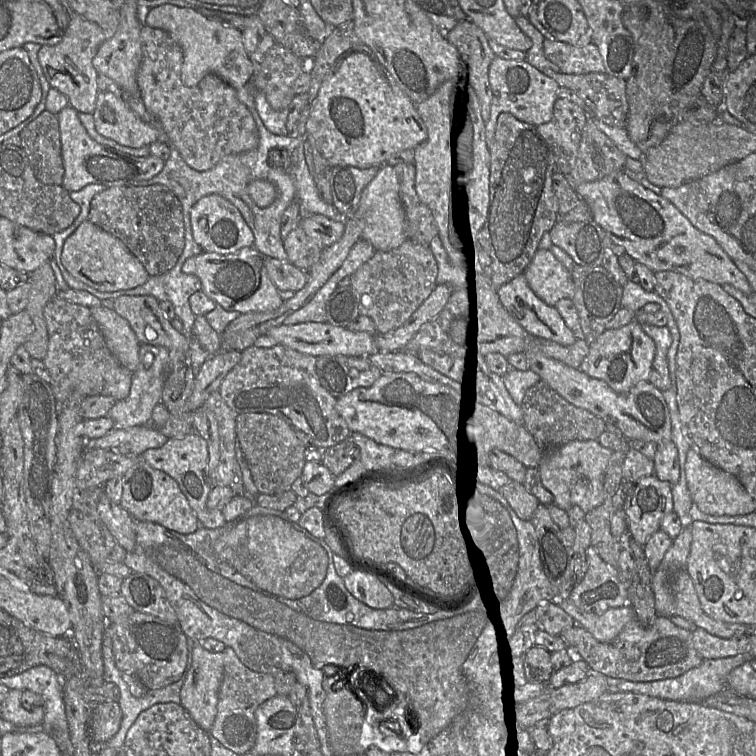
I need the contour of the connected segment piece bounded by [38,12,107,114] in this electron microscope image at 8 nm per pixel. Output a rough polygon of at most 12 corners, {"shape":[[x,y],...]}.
{"shape":[[70,12],[56,45],[38,60],[51,88],[93,114],[99,74],[93,59],[107,39]]}

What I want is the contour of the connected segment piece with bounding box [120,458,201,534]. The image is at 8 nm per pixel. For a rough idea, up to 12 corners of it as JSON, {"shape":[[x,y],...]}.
{"shape":[[140,458],[120,505],[178,533],[201,527],[178,483]]}

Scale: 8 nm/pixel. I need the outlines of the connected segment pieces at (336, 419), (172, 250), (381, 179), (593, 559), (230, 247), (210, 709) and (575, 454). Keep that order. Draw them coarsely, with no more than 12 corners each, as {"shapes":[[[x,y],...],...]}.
{"shapes":[[[250,346],[219,391],[321,449],[351,434],[316,358]],[[160,184],[106,188],[88,221],[149,276],[184,249],[181,203]],[[392,166],[365,187],[354,218],[376,251],[407,240]],[[587,548],[587,572],[567,592],[597,615],[626,605],[628,584],[618,569]],[[218,194],[192,206],[193,239],[203,252],[254,247],[240,211]],[[193,648],[181,705],[206,732],[214,724],[224,653]],[[598,440],[542,451],[554,504],[586,513],[604,498],[613,451]]]}

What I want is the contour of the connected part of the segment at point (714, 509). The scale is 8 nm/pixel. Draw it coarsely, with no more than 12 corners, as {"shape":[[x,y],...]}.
{"shape":[[692,447],[685,471],[701,511],[730,516],[755,511],[737,478]]}

